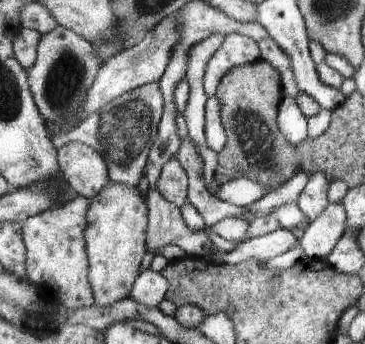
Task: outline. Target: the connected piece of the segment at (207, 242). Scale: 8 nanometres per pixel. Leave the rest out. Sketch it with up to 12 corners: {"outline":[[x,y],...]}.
{"outline":[[150,186],[149,253],[179,246],[209,261],[207,228],[185,224],[182,208]]}

